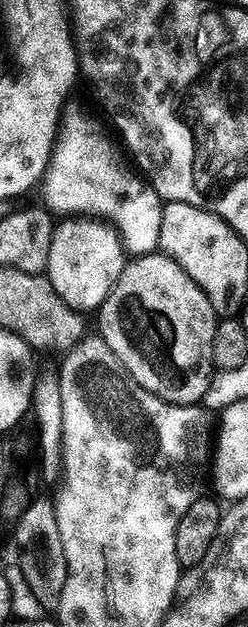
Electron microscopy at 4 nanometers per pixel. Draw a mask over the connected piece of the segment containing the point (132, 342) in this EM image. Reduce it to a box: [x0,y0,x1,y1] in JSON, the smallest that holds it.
[96,252,219,406]

